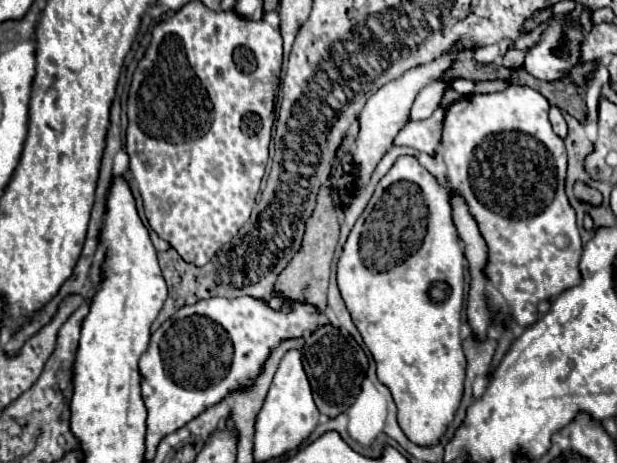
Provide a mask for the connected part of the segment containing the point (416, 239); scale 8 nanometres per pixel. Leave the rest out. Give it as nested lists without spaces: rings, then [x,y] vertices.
[[[400,157],[394,167],[382,177],[382,181],[378,183],[370,203],[366,205],[364,213],[358,217],[354,229],[348,235],[348,241],[344,245],[344,251],[340,255],[338,261],[338,287],[342,293],[342,299],[352,315],[354,325],[358,327],[366,347],[370,349],[374,361],[376,361],[376,373],[378,379],[390,389],[394,403],[398,407],[398,423],[402,427],[402,431],[406,433],[406,437],[418,445],[434,445],[438,443],[438,439],[444,435],[446,427],[450,425],[450,421],[454,419],[454,413],[460,405],[462,399],[462,383],[464,383],[464,371],[466,371],[466,359],[462,353],[462,341],[460,341],[460,323],[462,323],[462,301],[464,301],[464,251],[460,247],[458,241],[458,233],[456,227],[452,223],[452,215],[450,215],[450,201],[448,201],[448,191],[444,187],[440,187],[434,179],[434,175],[430,175],[424,167],[420,167],[420,163],[414,157]]]

